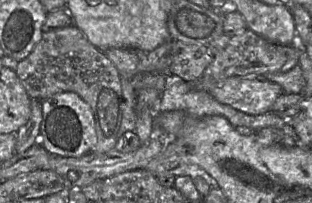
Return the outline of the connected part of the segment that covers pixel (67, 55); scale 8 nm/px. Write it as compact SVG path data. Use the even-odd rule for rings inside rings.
M74 24L43 33L31 53L18 62L16 74L31 99L46 100L58 93L75 92L90 106L97 140L92 152L115 149L122 120L121 76L111 60L94 46Z

